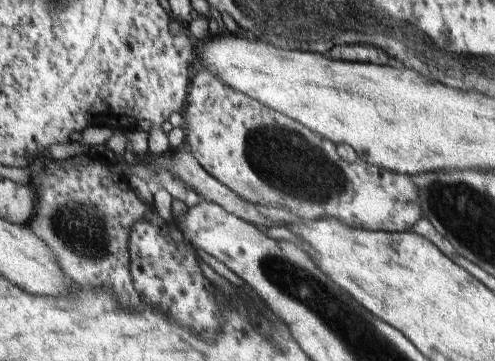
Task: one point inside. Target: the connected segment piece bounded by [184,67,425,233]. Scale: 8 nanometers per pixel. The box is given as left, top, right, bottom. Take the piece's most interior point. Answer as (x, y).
(261, 154)

